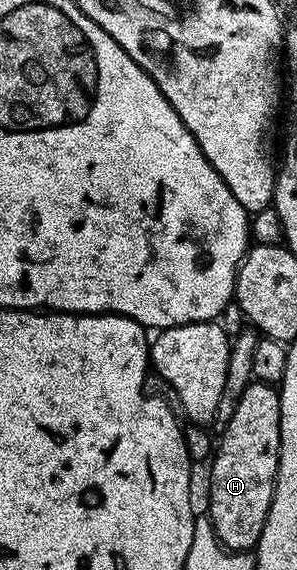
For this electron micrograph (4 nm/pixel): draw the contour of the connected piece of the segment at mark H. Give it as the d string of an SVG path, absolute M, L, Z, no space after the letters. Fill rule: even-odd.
M252 381L241 392L233 420L218 435L211 466L209 517L219 543L228 550L254 551L261 540L275 491L281 448L279 391L266 382Z

